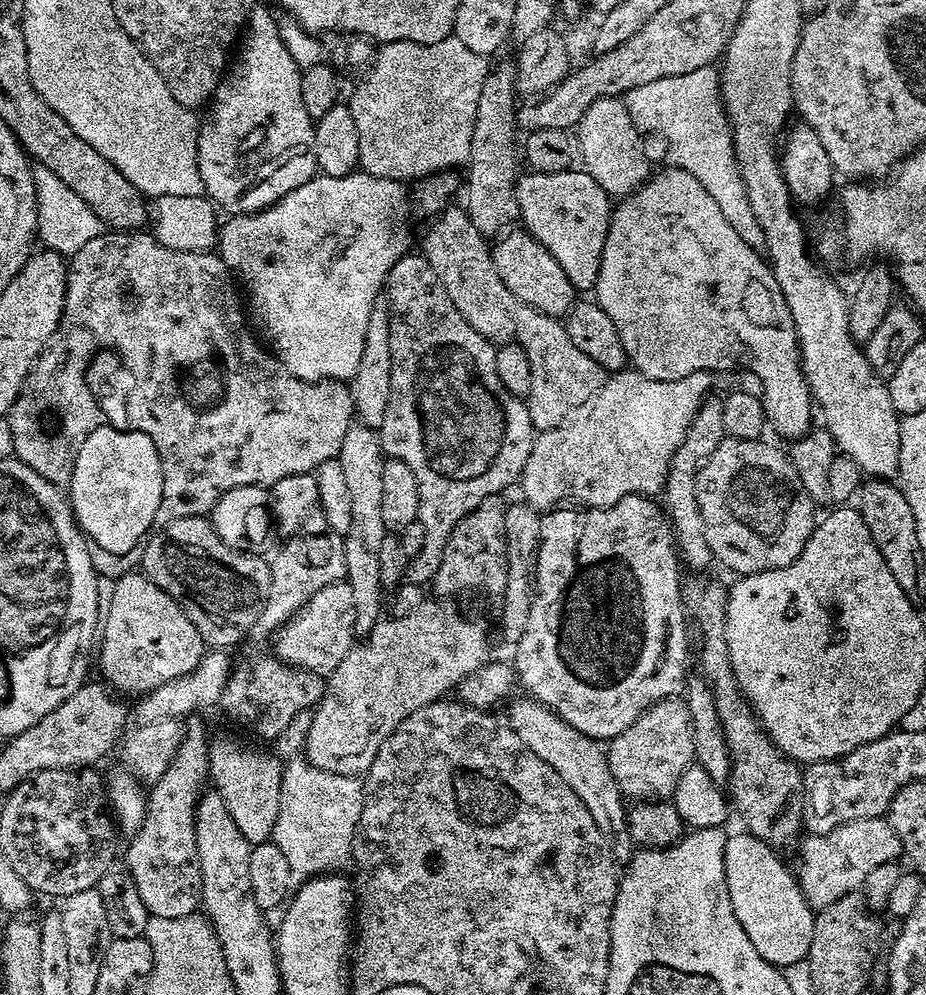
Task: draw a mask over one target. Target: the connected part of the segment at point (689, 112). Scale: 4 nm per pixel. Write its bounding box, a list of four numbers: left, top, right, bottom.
[623,67,765,253]

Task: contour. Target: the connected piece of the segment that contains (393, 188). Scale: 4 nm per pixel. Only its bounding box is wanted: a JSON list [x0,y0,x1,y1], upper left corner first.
[218,170,412,382]

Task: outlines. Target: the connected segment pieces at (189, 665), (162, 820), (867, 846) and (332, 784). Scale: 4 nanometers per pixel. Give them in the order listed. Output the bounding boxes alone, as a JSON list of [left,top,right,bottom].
[[98,570,206,693],[126,735,209,916],[798,818,901,910],[270,758,362,882]]

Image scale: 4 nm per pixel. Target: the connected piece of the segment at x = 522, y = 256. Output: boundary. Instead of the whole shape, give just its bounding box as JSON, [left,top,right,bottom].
[490,230,578,316]

